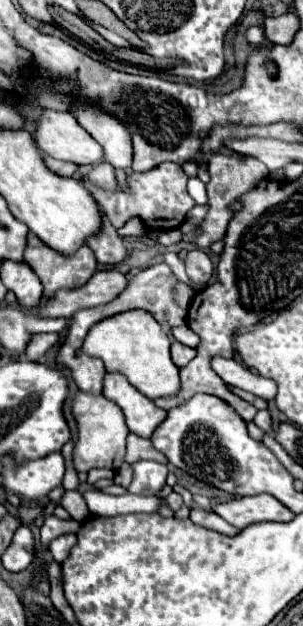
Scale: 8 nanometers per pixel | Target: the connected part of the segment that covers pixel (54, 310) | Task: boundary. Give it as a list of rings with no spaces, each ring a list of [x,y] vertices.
[[[99,270],[93,274],[93,278],[85,286],[75,290],[59,290],[55,298],[47,300],[41,306],[41,316],[71,318],[75,312],[83,308],[109,304],[127,288],[127,284],[129,284],[127,276],[121,274],[119,270]]]

